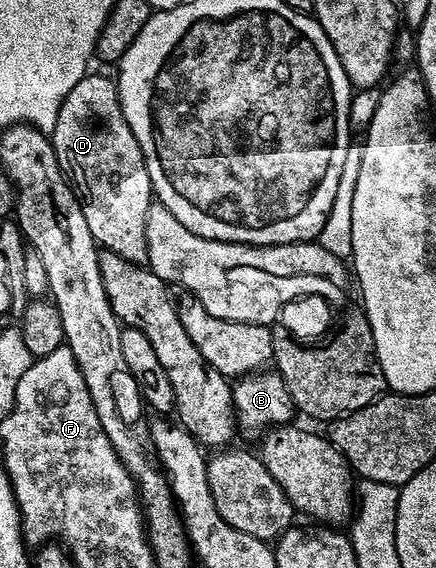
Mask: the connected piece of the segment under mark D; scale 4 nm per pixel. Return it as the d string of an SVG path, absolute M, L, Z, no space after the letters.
M86 74L75 86L75 90L63 98L63 106L59 106L59 118L55 118L55 130L51 133L55 158L59 158L65 179L77 193L83 218L87 218L87 227L91 229L98 245L119 254L119 258L127 258L127 262L148 265L147 210L155 203L155 197L143 150L139 142L135 142L135 134L131 134L127 118L123 118L116 83L110 77L108 80L105 76L93 75Z

